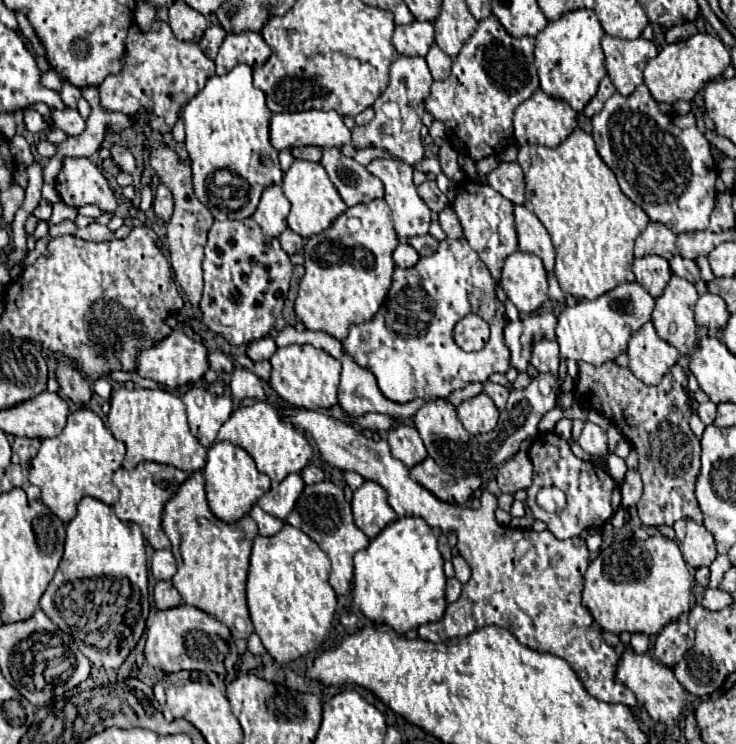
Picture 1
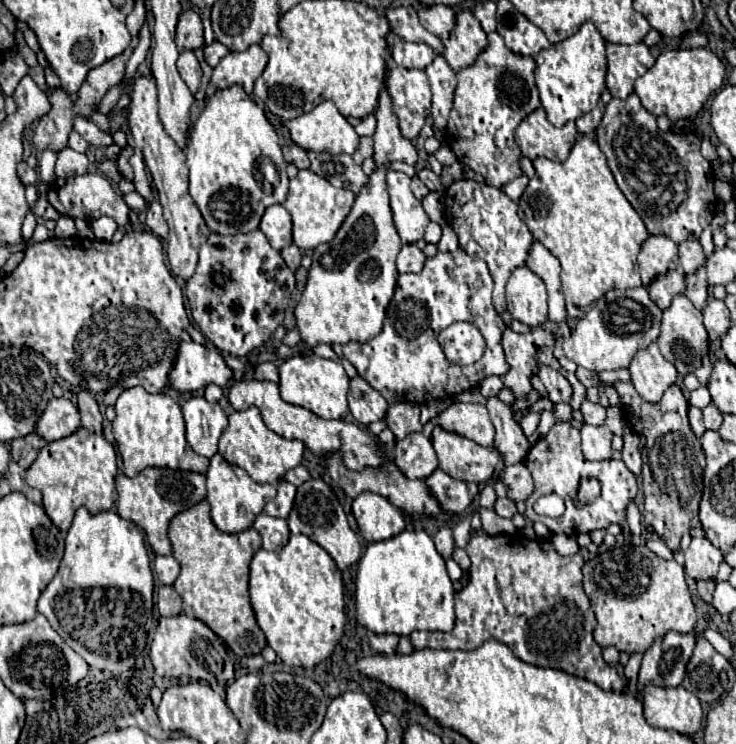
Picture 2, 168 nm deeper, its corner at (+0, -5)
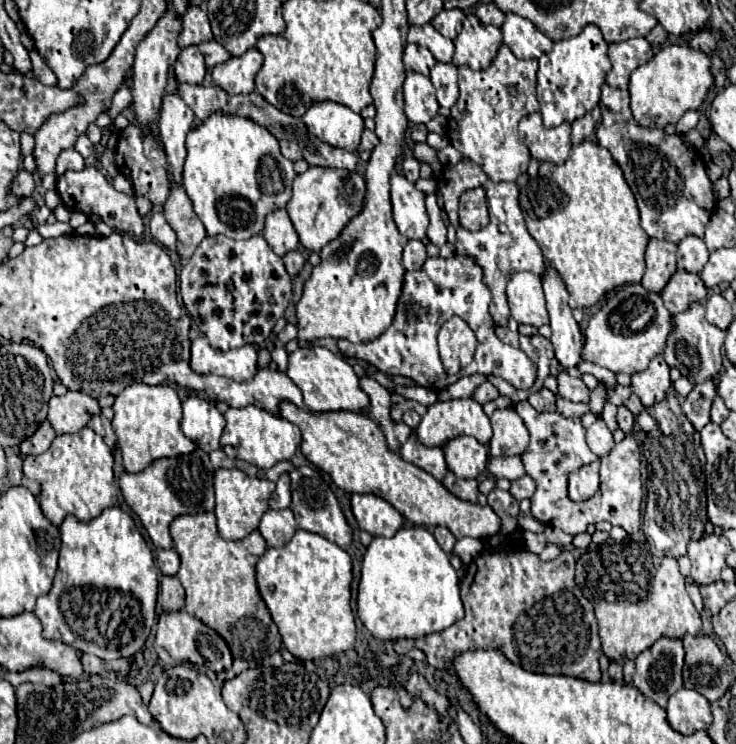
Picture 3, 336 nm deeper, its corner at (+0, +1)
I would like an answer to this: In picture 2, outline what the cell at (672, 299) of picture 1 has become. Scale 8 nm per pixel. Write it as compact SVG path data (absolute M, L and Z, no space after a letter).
M674 296L672 304L664 310L662 314L662 326L660 326L660 336L658 336L658 348L662 356L676 366L680 374L690 374L694 372L704 356L704 342L706 342L706 328L702 324L702 314L694 308L694 304L684 296Z

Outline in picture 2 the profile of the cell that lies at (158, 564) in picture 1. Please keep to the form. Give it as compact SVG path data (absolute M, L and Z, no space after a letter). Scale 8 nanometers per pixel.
M156 556L154 570L158 574L160 584L174 584L174 580L180 574L180 564L176 562L174 556Z

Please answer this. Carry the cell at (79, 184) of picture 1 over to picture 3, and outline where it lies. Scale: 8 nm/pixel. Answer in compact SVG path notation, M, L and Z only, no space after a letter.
M90 166L90 168L84 168L80 172L66 172L64 176L58 178L56 190L58 190L60 198L62 198L62 204L68 210L78 210L78 212L84 212L86 216L94 214L94 216L102 218L102 222L108 224L112 230L116 230L116 232L128 232L134 238L140 238L144 234L144 220L138 214L134 196L128 196L124 192L118 192L106 180L106 176L102 172L98 172L96 168Z

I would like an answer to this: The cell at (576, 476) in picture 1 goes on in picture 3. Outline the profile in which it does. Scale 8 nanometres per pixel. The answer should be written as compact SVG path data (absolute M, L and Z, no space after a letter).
M528 400L524 402L518 402L514 406L514 410L520 414L520 418L524 420L528 432L530 432L530 444L528 444L528 450L522 454L522 460L524 460L524 468L528 472L528 476L532 476L532 480L536 482L536 492L534 496L530 498L532 502L532 516L536 520L540 520L542 524L546 526L554 526L554 528L560 528L564 530L566 534L580 534L580 532L586 532L588 524L596 524L596 522L610 522L612 526L620 526L624 528L628 534L636 534L640 530L640 520L642 520L642 514L640 514L640 506L642 506L642 480L640 480L640 442L638 442L638 436L636 436L636 430L632 430L630 434L626 434L626 438L622 442L618 442L612 452L600 460L600 488L594 496L590 496L588 500L582 500L582 502L574 502L570 500L568 496L568 474L576 472L578 468L598 460L590 448L586 446L586 440L584 440L584 426L578 418L564 418L562 414L558 412L536 412Z

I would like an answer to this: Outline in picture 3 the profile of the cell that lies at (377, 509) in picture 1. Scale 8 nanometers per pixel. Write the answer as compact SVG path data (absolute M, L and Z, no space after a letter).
M354 494L352 512L358 526L372 536L390 538L404 524L402 514L384 498L378 498L374 494Z

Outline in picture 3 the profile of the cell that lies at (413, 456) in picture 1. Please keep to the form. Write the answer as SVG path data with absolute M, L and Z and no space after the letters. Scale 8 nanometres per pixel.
M412 434L410 436L410 440L400 448L400 456L406 460L406 462L410 462L410 464L414 464L414 466L418 466L418 468L422 468L422 470L426 470L428 474L432 474L436 480L444 480L444 474L448 472L448 466L446 466L446 462L444 462L444 452L442 452L442 448L426 448L426 446L422 446L418 440L416 440L416 436Z

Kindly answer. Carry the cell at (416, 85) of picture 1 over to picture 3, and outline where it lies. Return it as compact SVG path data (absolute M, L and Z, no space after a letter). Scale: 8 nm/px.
M406 72L404 102L406 102L406 116L414 124L426 124L438 114L440 108L430 78L416 72Z

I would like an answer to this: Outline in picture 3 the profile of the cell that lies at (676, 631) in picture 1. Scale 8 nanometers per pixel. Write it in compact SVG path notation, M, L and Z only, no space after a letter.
M660 638L652 648L636 658L634 686L660 708L666 708L668 698L682 688L684 646L680 640Z

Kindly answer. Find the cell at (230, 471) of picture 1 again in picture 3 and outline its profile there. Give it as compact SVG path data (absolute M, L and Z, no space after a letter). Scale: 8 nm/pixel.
M218 468L214 474L214 492L216 492L216 518L218 518L218 532L224 540L242 540L250 532L258 530L258 522L262 514L268 510L270 494L274 492L276 484L266 478L252 478L242 470L224 470Z

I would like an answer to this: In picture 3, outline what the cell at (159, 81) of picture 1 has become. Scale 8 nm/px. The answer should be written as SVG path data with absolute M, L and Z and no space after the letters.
M188 46L180 52L180 58L176 60L174 66L178 82L188 82L188 84L202 84L206 66L204 66L204 56L200 54L198 46Z

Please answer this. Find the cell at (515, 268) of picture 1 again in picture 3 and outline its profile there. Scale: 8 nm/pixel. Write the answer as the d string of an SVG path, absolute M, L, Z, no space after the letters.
M516 272L506 288L510 314L518 324L540 328L548 324L546 300L542 292L542 278L532 272Z

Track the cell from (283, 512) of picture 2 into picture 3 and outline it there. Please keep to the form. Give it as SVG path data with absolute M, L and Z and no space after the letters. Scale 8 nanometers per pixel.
M282 474L280 480L276 482L276 490L270 498L270 508L288 508L290 506L290 476Z

